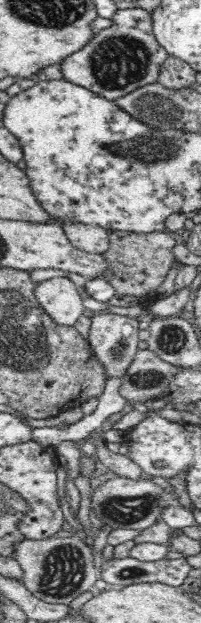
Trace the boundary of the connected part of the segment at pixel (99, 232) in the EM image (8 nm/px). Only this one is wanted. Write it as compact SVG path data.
M75 222L65 223L62 228L75 249L95 255L102 255L109 249L109 231L104 227Z

